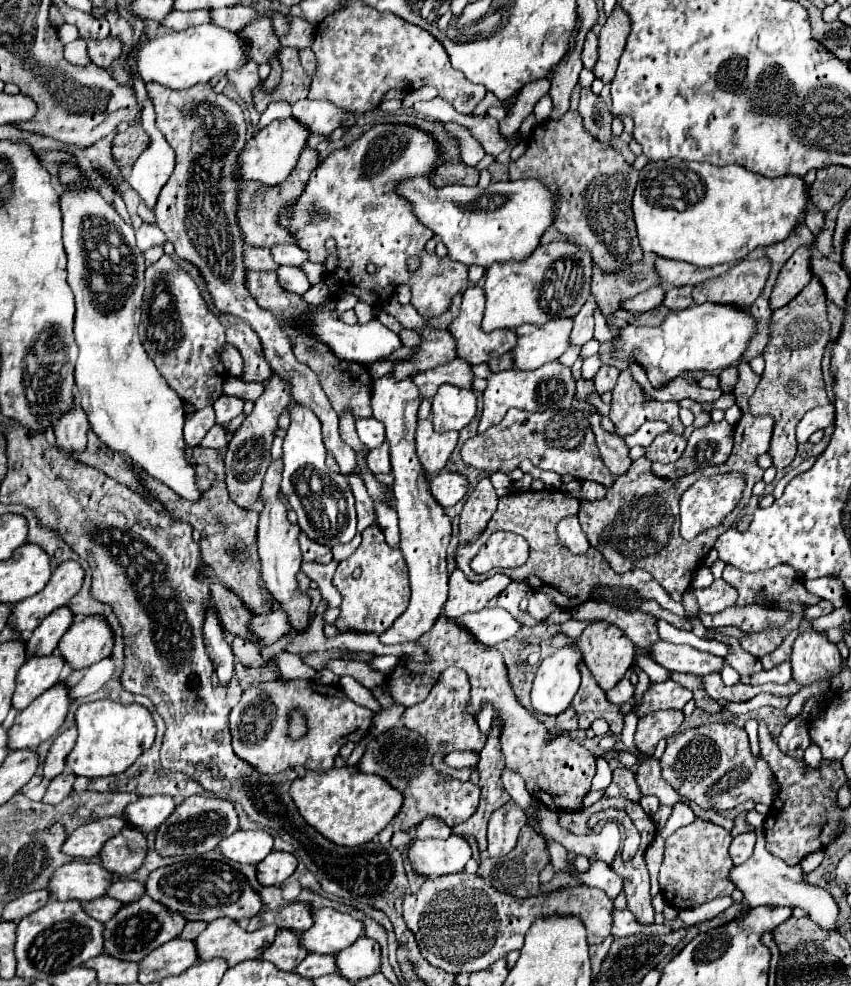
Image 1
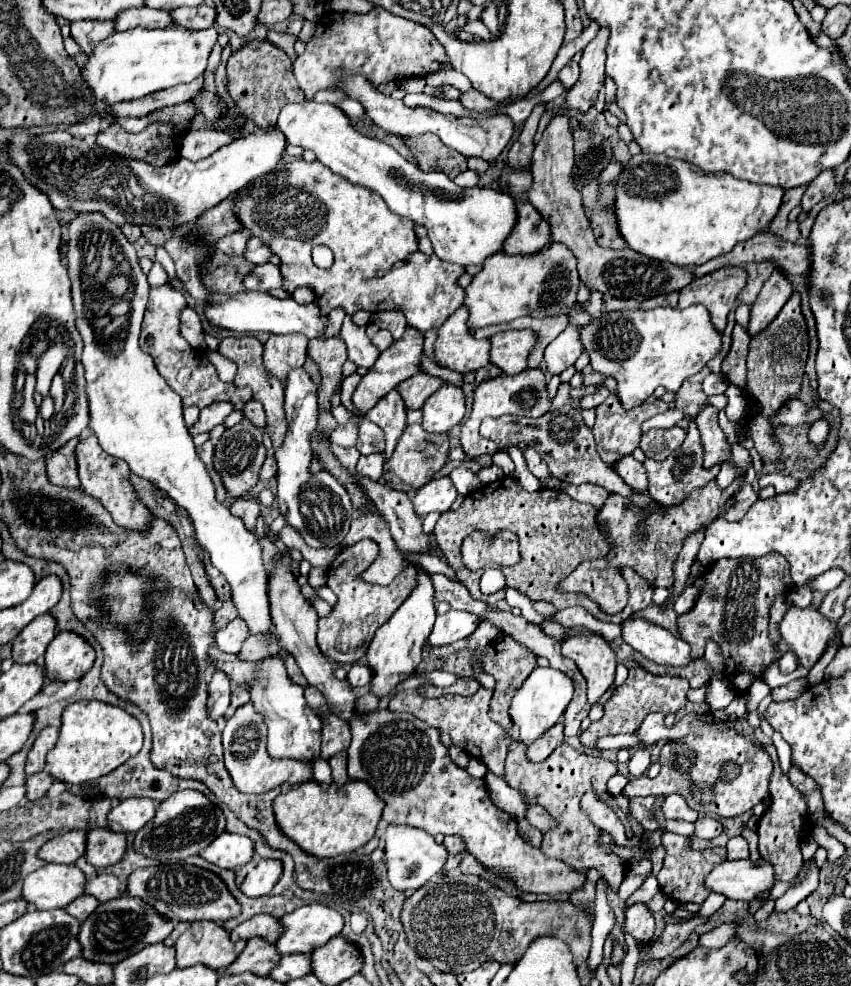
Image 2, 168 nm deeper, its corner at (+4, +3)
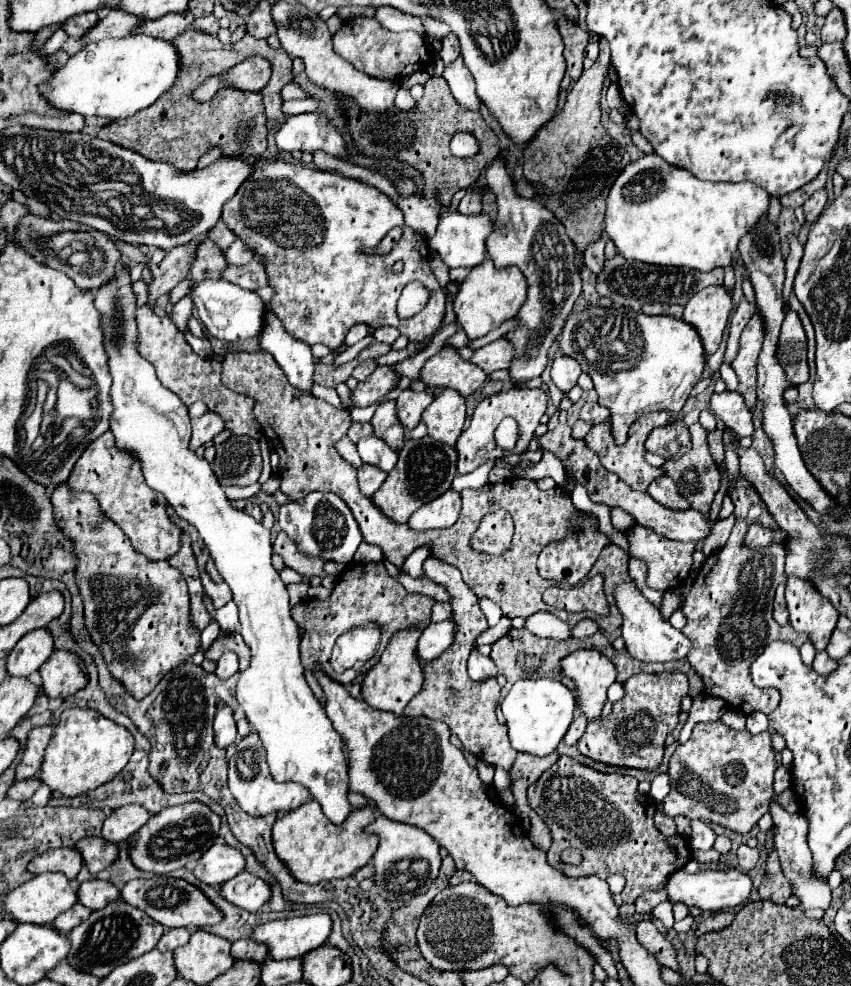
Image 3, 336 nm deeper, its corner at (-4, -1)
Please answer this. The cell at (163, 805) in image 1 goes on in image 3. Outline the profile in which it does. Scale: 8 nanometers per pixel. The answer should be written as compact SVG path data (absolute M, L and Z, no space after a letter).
M124 806L112 810L112 814L104 820L102 826L102 838L106 842L122 842L134 836L146 822L150 814L142 806Z

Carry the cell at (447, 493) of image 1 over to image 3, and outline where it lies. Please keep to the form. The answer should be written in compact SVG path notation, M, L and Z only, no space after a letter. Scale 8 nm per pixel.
M448 490L440 498L428 502L428 506L422 506L412 514L408 520L408 526L416 532L432 530L432 528L450 528L460 514L460 496L454 490Z

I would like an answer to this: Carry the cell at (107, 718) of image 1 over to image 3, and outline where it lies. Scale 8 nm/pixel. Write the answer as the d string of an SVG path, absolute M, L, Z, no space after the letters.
M70 708L60 714L58 724L54 726L54 736L40 766L40 780L52 792L58 792L66 798L80 796L110 782L128 764L132 752L134 738L128 730L124 730L124 726L102 718L102 714L96 714L96 710Z

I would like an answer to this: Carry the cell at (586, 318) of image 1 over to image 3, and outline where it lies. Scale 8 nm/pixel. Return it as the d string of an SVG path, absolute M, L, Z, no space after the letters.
M554 358L552 362L552 382L564 392L568 394L574 386L578 376L582 374L582 368L578 362L572 362L572 358Z

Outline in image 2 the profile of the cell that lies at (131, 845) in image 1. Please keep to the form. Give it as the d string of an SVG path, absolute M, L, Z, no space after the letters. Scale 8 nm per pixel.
M94 828L88 832L86 858L96 868L118 864L126 854L126 834L112 832L110 828Z

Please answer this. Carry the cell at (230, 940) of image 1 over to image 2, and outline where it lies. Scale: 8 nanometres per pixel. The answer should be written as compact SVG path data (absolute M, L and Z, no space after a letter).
M194 922L174 944L180 968L204 964L226 970L246 948L246 940L230 940L230 932L216 922Z

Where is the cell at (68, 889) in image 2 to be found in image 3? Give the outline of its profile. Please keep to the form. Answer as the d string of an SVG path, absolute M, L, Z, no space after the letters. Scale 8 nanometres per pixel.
M46 872L46 874L38 874L38 876L30 878L22 886L8 892L8 896L4 898L4 904L2 904L2 912L16 922L28 922L28 924L44 926L44 924L52 924L52 920L58 914L72 908L72 904L76 900L78 900L76 888L68 878L64 878L62 874L56 874L56 872Z

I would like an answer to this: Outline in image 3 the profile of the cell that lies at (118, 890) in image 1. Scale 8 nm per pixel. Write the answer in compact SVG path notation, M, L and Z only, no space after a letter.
M88 880L88 882L82 882L78 888L76 888L76 896L78 900L88 906L90 910L100 910L104 908L108 902L112 900L118 900L120 898L120 892L116 886L112 886L110 882L104 882L104 880Z

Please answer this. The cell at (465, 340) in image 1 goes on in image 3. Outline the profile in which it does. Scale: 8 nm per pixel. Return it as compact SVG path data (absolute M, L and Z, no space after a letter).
M448 346L432 356L420 370L420 380L428 386L428 390L450 388L464 398L476 392L486 378L488 376L480 368L472 366L468 360L462 360L456 350Z

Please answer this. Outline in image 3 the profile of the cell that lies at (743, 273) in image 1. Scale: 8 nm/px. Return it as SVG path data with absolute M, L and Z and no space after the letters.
M722 286L704 288L688 300L682 320L700 334L706 360L718 350L730 312L732 296Z

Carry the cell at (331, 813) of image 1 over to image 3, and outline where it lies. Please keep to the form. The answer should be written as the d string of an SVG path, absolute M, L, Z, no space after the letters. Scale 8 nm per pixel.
M310 800L276 820L272 828L276 856L284 862L288 872L304 884L320 884L322 880L348 878L356 870L366 866L378 848L378 838L372 834L364 834L364 826L372 820L374 810L366 806L352 810L344 826L336 826L328 822L328 818L324 818L320 804L316 800Z

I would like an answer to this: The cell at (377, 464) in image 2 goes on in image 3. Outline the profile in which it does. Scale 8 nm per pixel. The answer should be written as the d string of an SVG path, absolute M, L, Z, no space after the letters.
M362 464L358 468L358 488L366 498L372 498L372 494L384 484L386 474L378 466Z

